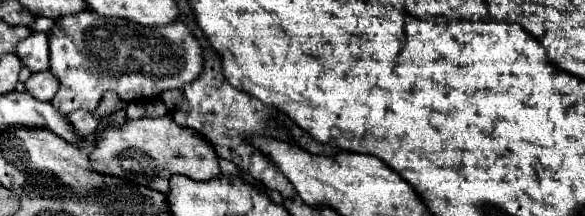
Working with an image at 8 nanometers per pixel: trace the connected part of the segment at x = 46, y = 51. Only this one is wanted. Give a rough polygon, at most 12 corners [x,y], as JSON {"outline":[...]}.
{"outline":[[32,32],[16,54],[32,72],[50,68],[48,34]]}

